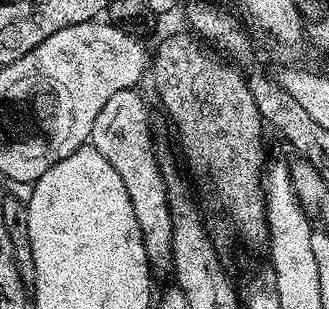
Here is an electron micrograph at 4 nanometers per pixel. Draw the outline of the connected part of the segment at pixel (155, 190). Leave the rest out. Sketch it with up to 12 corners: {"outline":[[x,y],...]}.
{"outline":[[137,89],[116,92],[94,146],[124,180],[155,271],[172,266],[172,216]]}

